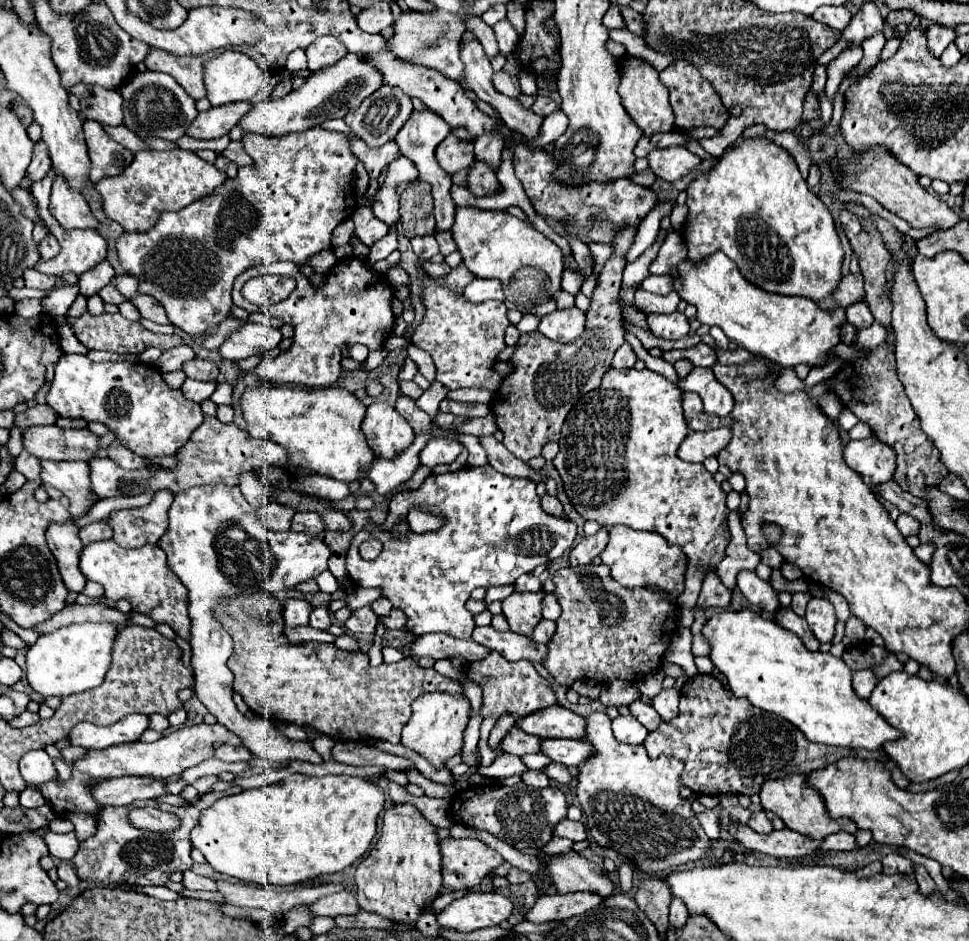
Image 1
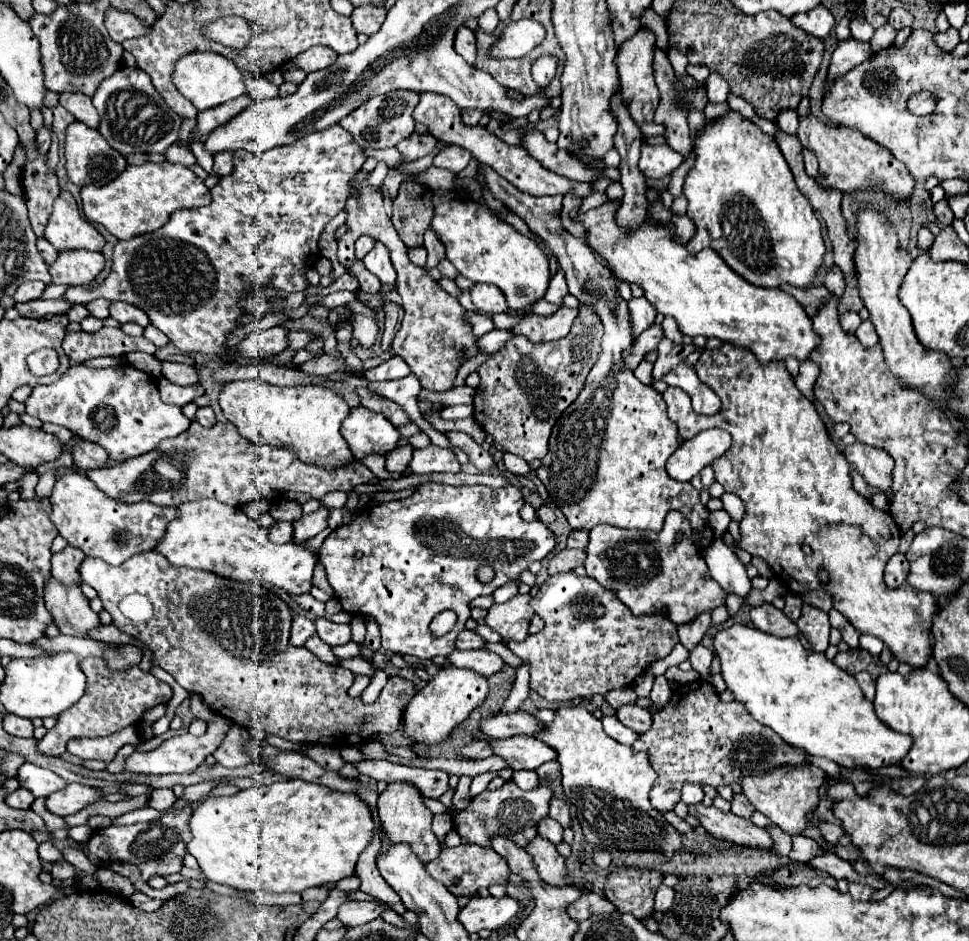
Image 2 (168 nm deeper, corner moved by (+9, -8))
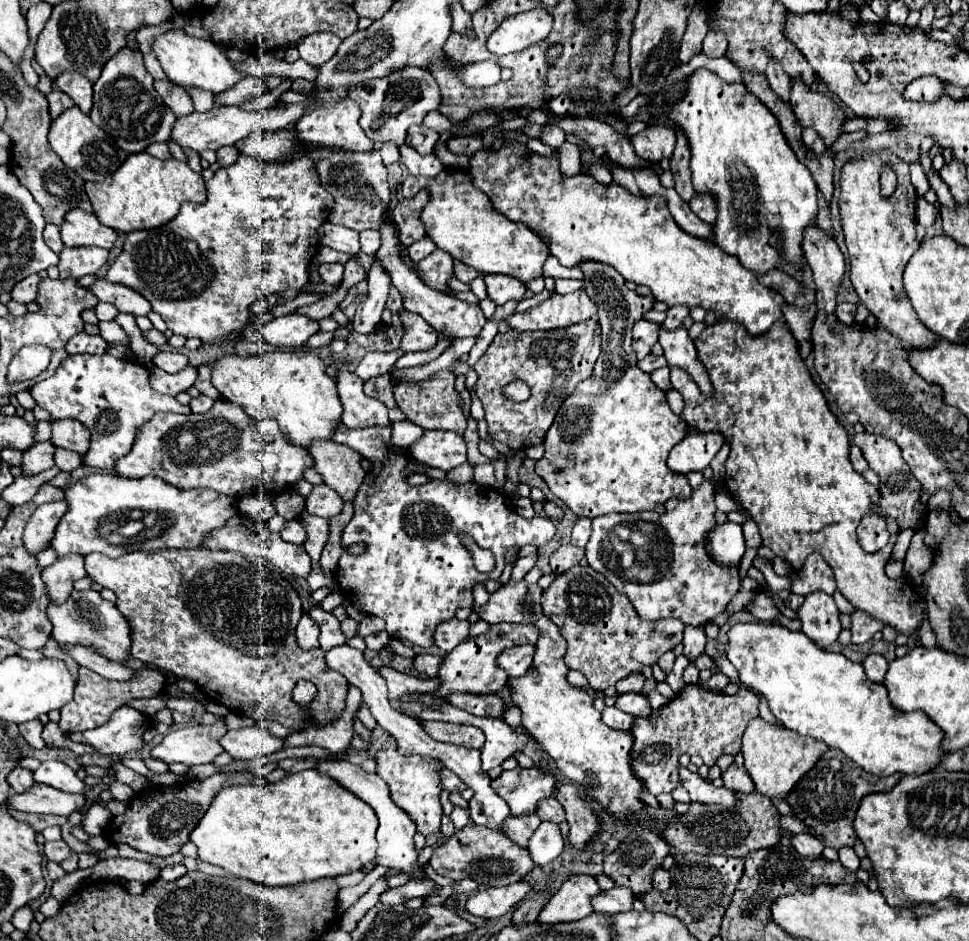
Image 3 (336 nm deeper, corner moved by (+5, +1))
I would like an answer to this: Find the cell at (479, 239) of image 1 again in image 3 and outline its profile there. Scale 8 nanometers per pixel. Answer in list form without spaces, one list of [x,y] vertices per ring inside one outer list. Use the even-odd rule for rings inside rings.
[[[446,168],[434,178],[408,176],[402,184],[404,198],[416,196],[420,190],[430,194],[430,200],[420,214],[420,220],[426,226],[426,234],[454,260],[460,260],[484,274],[514,276],[520,282],[542,276],[544,260],[550,254],[548,244],[530,228],[526,228],[526,224],[506,220],[506,216],[490,210],[488,196],[472,186],[472,180],[466,172]]]

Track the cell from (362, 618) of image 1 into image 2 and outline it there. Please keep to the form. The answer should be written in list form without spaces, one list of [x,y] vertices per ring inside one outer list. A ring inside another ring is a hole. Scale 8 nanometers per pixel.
[[[324,617],[316,619],[314,623],[316,623],[316,633],[330,647],[346,645],[348,641],[352,641],[352,627],[350,627],[350,623],[332,623],[332,621],[324,619]]]

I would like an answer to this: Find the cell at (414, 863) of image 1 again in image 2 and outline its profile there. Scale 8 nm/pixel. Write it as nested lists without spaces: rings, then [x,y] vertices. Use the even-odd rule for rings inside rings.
[[[390,783],[388,789],[378,797],[378,817],[382,823],[384,837],[390,845],[406,843],[424,865],[428,865],[440,855],[440,849],[442,849],[440,841],[430,829],[432,813],[426,809],[424,799],[416,787],[404,785],[404,783]]]

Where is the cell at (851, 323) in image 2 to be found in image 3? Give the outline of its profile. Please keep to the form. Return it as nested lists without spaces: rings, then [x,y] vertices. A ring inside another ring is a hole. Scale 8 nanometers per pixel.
[[[838,304],[836,306],[836,318],[844,324],[854,324],[854,314],[856,314],[856,304]]]

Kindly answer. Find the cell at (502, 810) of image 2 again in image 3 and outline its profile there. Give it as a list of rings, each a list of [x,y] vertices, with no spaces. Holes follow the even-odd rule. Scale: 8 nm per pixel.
[[[532,766],[530,770],[514,768],[502,772],[496,780],[492,780],[492,788],[502,800],[506,800],[510,814],[524,816],[536,812],[536,804],[542,798],[552,796],[556,778],[536,766]]]

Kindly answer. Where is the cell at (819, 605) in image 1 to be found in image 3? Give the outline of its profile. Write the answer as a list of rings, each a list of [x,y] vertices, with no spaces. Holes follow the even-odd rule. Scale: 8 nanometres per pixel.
[[[826,592],[808,594],[798,610],[798,616],[802,622],[802,632],[822,648],[830,646],[842,630],[840,612],[834,598]]]

